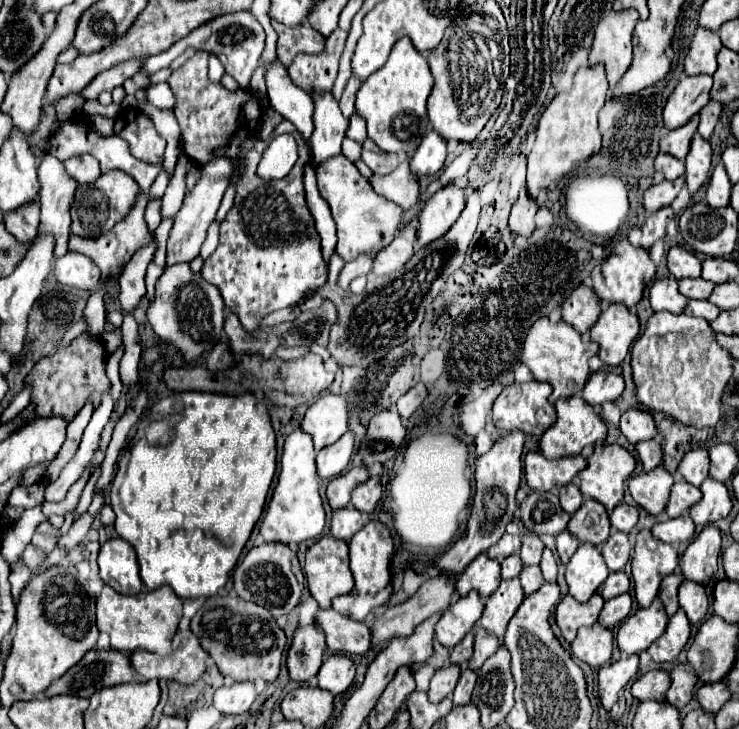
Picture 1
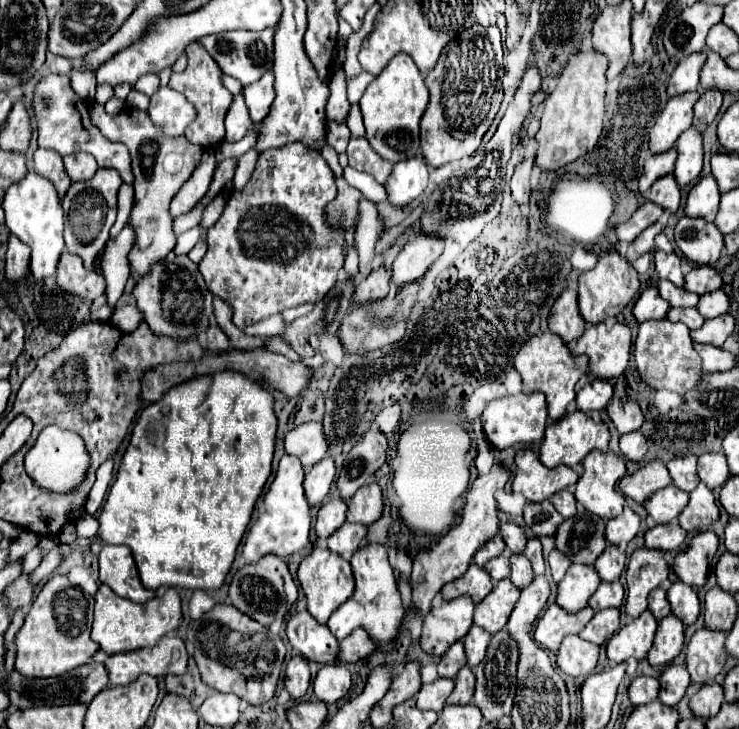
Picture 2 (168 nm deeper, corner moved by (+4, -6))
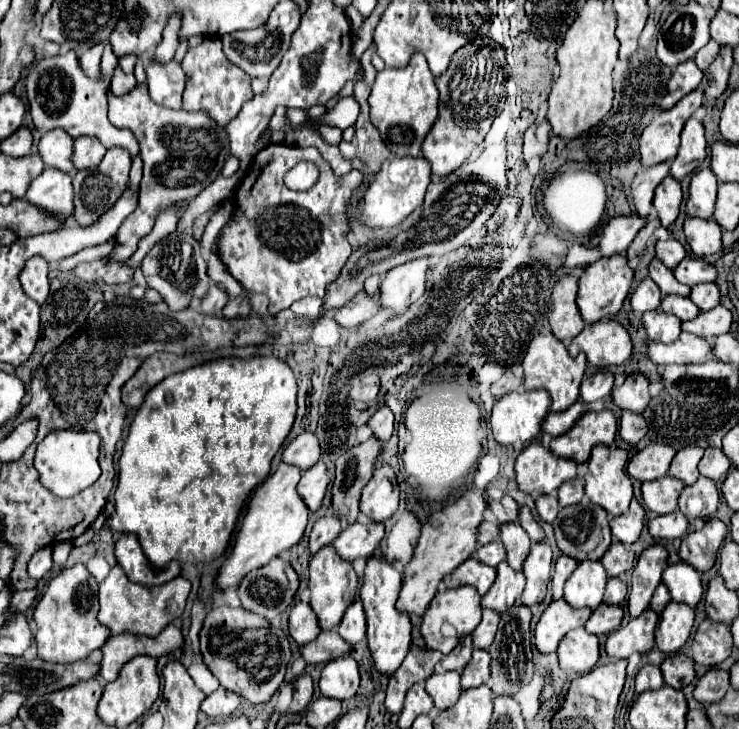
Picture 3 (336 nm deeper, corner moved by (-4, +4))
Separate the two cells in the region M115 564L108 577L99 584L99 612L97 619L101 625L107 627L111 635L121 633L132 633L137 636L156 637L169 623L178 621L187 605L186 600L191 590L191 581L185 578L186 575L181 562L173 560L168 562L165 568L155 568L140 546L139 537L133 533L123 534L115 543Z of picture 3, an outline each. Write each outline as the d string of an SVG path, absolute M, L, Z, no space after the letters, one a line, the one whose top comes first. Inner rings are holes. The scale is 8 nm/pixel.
M133 533L123 534L118 539L115 543L115 557L128 579L137 585L160 586L183 575L183 571L180 571L183 566L177 560L168 562L165 568L153 567L140 546L139 537Z
M115 564L106 579L99 584L99 612L97 619L111 635L132 633L137 636L156 637L169 623L178 621L187 605L191 581L186 575L175 577L160 586L146 587L130 581L120 564Z

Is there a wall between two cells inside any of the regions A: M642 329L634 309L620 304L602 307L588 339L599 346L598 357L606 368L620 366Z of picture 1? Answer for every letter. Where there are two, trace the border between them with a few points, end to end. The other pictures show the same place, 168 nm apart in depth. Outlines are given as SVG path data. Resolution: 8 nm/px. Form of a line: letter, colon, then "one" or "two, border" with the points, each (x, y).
A: one

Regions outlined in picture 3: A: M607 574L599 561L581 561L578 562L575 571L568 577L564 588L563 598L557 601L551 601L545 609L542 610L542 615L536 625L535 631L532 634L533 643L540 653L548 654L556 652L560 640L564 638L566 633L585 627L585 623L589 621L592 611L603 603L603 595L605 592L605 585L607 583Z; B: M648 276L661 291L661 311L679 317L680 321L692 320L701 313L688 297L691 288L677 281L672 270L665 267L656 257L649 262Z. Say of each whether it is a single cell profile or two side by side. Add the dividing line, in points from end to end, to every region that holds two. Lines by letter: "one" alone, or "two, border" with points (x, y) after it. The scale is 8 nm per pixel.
A: two, border (562, 598), (572, 606), (587, 606), (593, 609)
B: two, border (662, 295), (664, 293), (673, 293), (687, 297)

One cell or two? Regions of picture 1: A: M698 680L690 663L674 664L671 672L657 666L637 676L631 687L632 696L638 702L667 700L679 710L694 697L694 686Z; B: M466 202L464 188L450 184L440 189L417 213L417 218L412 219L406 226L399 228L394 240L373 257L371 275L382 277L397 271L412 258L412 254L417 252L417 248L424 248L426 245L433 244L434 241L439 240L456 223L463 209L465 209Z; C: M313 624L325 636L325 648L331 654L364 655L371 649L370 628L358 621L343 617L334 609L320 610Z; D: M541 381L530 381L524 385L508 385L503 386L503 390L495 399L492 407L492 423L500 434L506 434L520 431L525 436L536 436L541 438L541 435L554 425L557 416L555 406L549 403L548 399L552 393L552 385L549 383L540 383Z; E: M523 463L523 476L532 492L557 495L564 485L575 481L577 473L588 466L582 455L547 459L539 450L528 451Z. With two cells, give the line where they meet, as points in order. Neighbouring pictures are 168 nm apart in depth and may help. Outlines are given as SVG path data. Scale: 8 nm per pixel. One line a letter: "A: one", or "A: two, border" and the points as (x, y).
A: two, border (669, 672), (670, 683), (665, 692), (666, 699)
B: two, border (417, 218), (415, 228), (417, 247)
C: one
D: one
E: one

